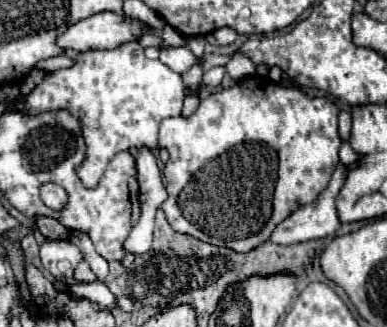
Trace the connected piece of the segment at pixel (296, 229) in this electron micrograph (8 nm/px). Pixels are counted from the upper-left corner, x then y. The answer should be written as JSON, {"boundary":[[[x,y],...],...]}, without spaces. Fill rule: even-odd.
{"boundary":[[[337,164],[329,186],[321,192],[321,196],[307,206],[297,208],[289,220],[283,220],[271,236],[275,244],[299,244],[317,238],[335,236],[341,226],[341,220],[335,212],[335,182],[345,182],[347,168]]]}

